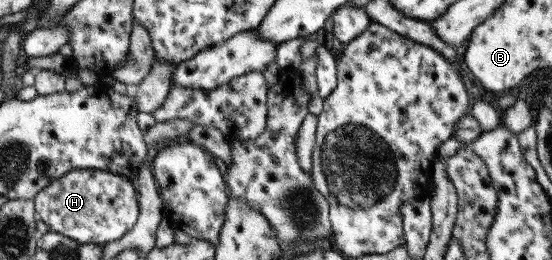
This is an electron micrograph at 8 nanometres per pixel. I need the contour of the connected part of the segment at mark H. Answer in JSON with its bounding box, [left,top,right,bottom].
[33,170,138,244]

